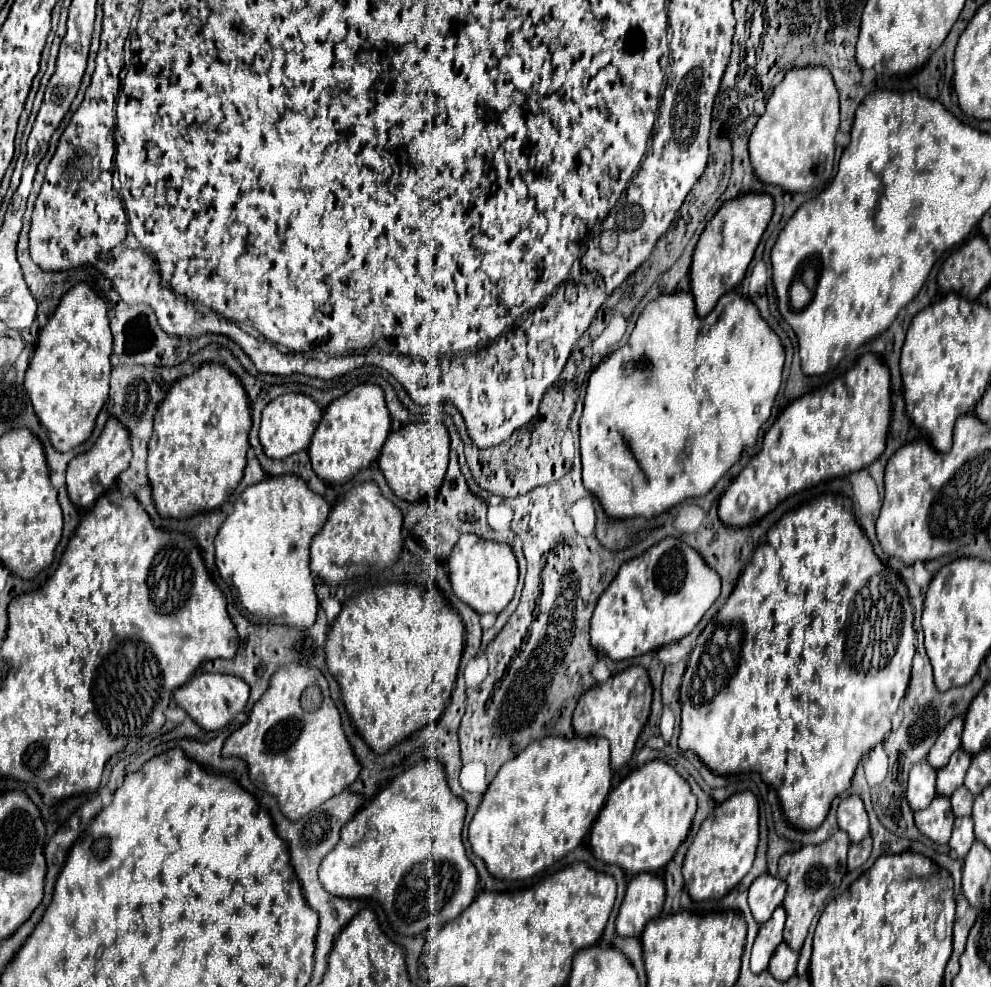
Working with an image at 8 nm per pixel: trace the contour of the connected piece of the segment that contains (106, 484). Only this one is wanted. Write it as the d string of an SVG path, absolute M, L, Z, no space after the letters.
M112 416L112 418L108 418L108 422L106 422L100 438L96 440L96 444L88 452L72 458L70 464L68 464L66 488L68 488L68 496L70 496L72 504L76 508L92 506L114 484L118 474L128 468L130 460L132 460L132 450L130 450L128 430Z

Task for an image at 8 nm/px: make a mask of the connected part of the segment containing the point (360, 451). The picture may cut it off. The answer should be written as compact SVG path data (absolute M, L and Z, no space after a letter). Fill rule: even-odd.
M360 384L348 394L336 398L322 416L308 446L310 462L320 480L326 484L346 484L360 470L368 468L380 454L390 434L390 416L384 404L384 392L376 384Z

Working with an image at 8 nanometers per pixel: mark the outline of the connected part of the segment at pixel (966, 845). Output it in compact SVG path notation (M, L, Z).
M956 818L954 822L954 832L952 832L952 838L948 842L950 850L956 850L960 858L964 858L974 842L974 824L972 824L972 818Z

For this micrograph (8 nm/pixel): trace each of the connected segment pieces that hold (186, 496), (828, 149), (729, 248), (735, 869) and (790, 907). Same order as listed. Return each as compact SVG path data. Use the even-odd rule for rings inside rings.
M204 364L192 374L176 380L156 412L154 434L148 442L148 480L160 516L190 518L200 512L210 512L228 500L242 480L250 428L252 418L244 388L240 388L240 380L236 380L236 376L232 376L224 364Z
M792 68L786 72L782 82L774 88L772 96L766 102L764 114L758 118L750 134L750 160L760 182L780 186L786 192L812 192L824 186L834 170L834 138L838 132L840 108L838 108L838 90L834 86L832 74L828 68Z
M740 194L734 200L722 204L716 216L706 224L700 240L694 248L694 258L690 266L690 288L696 302L696 314L704 318L718 302L722 294L736 288L746 274L754 250L772 218L774 200L768 194Z
M746 790L718 804L716 810L704 820L694 842L686 852L682 874L690 898L694 902L702 902L702 900L720 900L722 896L726 896L752 868L756 844L758 844L756 796L750 790Z
M838 830L834 832L826 842L818 846L804 846L798 852L786 854L780 858L778 864L778 876L788 884L786 896L784 896L784 910L786 910L786 928L784 928L784 942L794 950L800 952L804 938L808 934L808 928L814 920L814 916L824 908L826 898L840 886L842 876L846 874L846 852L850 848L848 836Z

